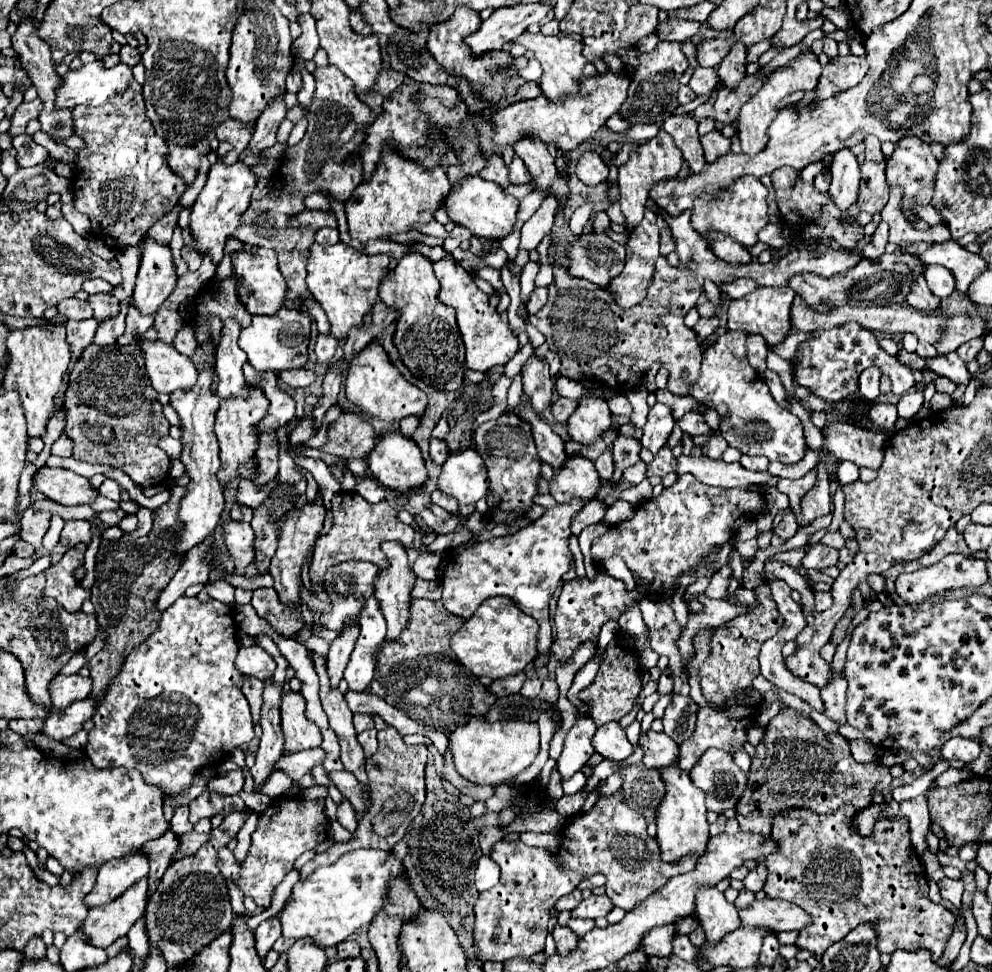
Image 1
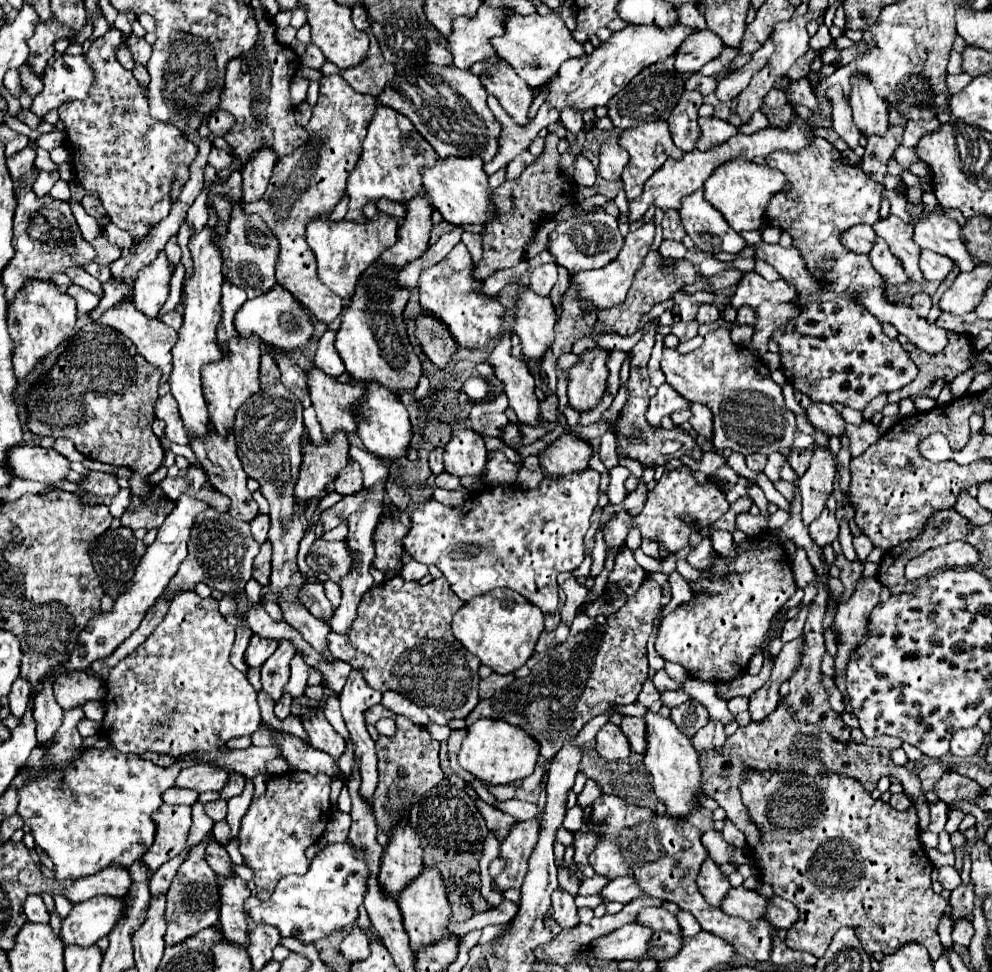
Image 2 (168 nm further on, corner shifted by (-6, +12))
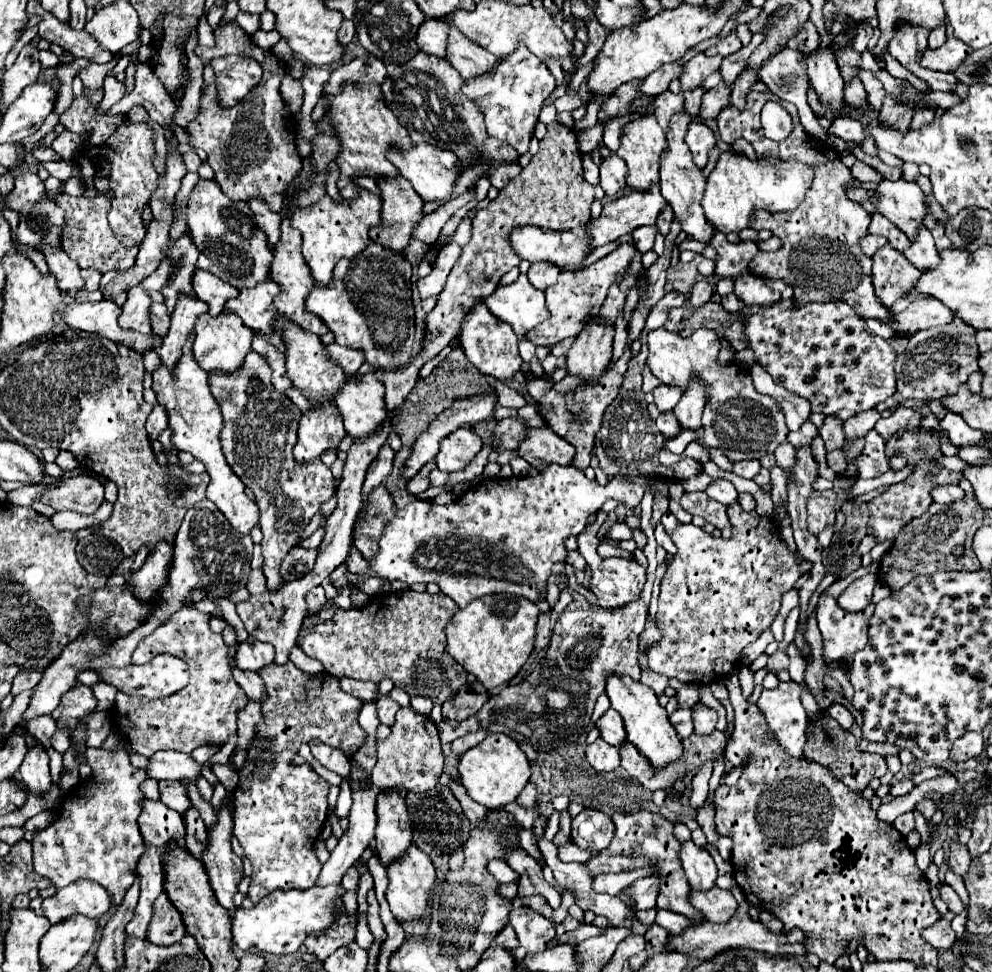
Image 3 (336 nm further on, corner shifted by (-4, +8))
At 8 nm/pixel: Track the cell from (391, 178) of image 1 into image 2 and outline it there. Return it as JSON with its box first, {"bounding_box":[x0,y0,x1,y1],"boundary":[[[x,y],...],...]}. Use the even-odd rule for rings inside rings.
{"bounding_box":[346,104,438,210],"boundary":[[[376,104],[376,112],[368,124],[368,134],[362,142],[362,156],[346,182],[350,210],[362,210],[368,200],[382,196],[394,202],[404,202],[410,196],[424,194],[420,170],[434,164],[434,160],[438,160],[434,148],[416,132],[406,116],[388,106]]]}

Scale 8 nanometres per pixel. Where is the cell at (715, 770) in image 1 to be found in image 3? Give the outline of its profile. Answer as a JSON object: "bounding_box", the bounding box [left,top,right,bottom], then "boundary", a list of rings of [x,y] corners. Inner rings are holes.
{"bounding_box":[692,706,718,736],"boundary":[[[696,706],[692,712],[694,712],[694,734],[710,736],[716,730],[716,722],[718,722],[716,710],[708,706]]]}

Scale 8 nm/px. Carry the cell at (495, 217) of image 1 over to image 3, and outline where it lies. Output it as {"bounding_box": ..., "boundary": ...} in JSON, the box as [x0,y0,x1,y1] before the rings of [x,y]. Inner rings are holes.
{"bounding_box":[388,144,462,202],"boundary":[[[414,144],[414,148],[406,150],[392,150],[388,152],[388,158],[392,164],[396,164],[398,172],[414,186],[418,196],[424,202],[436,202],[436,200],[448,200],[454,192],[454,186],[462,174],[462,162],[454,152],[434,148],[430,144]]]}

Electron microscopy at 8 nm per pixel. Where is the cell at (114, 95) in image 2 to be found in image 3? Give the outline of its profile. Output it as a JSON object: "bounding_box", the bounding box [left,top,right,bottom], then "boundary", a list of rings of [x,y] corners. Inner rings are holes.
{"bounding_box":[60,92,158,246],"boundary":[[[86,92],[80,94],[72,102],[72,106],[60,116],[60,124],[66,130],[84,136],[84,158],[92,162],[106,160],[110,164],[108,178],[98,174],[94,176],[96,192],[102,196],[112,192],[112,198],[110,198],[112,208],[108,212],[108,222],[112,230],[116,232],[116,236],[130,238],[140,246],[146,236],[142,212],[150,204],[150,198],[158,188],[158,172],[152,164],[156,156],[154,130],[150,128],[148,122],[132,122],[128,114],[114,114],[114,116],[110,116],[108,112],[100,114],[100,106],[94,106],[88,100]]]}

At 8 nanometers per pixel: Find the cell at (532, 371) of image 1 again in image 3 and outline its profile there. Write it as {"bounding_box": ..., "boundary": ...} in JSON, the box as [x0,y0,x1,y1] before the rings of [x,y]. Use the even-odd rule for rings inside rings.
{"bounding_box":[484,274,548,340],"boundary":[[[520,274],[518,280],[508,286],[498,286],[488,298],[484,298],[484,304],[496,318],[512,326],[518,340],[524,340],[536,324],[548,320],[544,292],[536,290],[526,274]]]}

